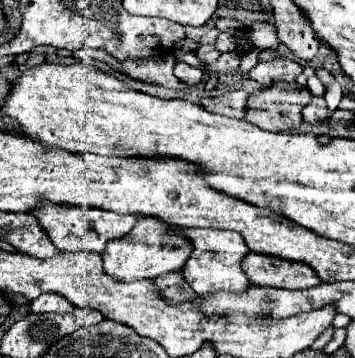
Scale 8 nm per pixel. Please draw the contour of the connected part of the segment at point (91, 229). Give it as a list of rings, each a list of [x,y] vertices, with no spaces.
[[[43,205],[43,209],[31,211],[51,241],[57,245],[59,251],[95,251],[103,253],[107,243],[126,235],[137,222],[137,215],[118,215],[101,209],[83,209],[83,207],[69,207],[69,205]]]

